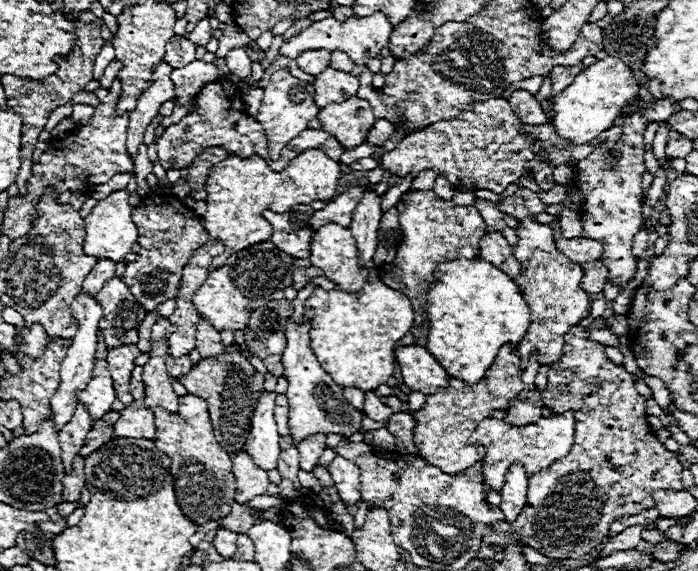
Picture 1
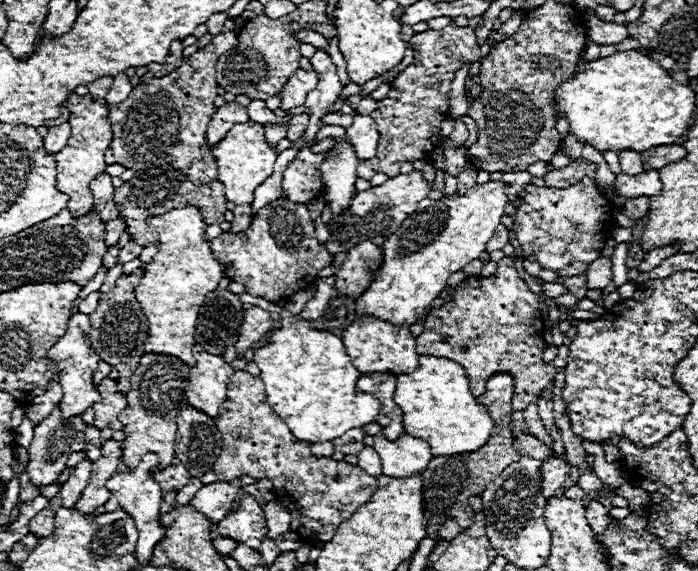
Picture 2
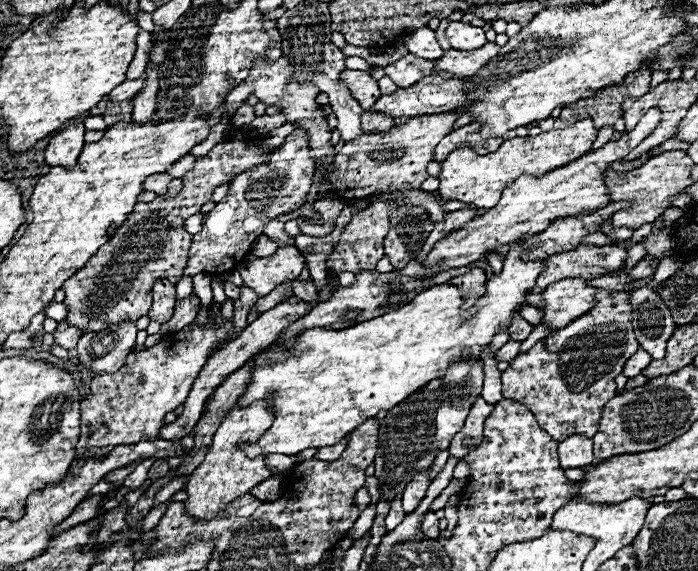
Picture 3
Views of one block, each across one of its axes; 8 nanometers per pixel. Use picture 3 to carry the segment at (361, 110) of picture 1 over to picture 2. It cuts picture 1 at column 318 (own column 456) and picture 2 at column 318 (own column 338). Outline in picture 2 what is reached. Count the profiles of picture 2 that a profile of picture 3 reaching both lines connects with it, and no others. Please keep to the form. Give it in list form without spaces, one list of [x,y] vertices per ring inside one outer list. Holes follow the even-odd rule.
[[[304,148],[298,152],[298,156],[290,162],[290,166],[284,172],[284,196],[288,196],[294,202],[308,202],[312,198],[318,198],[324,190],[322,186],[322,160],[326,158],[326,152],[312,152],[312,148]]]

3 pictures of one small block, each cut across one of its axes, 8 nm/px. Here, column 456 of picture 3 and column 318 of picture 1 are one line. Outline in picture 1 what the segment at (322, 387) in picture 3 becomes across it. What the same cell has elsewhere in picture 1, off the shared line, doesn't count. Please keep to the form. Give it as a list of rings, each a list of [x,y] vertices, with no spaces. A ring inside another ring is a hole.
[[[370,270],[368,282],[360,292],[340,292],[340,290],[316,290],[316,294],[306,304],[306,318],[312,318],[310,346],[322,364],[322,368],[332,376],[338,386],[354,386],[362,392],[376,390],[380,384],[394,374],[396,342],[412,328],[414,310],[402,292],[386,286],[378,270]]]

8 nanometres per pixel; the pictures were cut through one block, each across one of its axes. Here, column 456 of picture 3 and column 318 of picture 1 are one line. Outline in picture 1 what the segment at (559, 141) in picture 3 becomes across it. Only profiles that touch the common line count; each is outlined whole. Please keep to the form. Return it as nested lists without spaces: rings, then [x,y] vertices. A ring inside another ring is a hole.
[[[306,150],[298,154],[282,172],[270,170],[268,162],[260,156],[230,156],[210,168],[206,180],[208,210],[204,214],[204,228],[214,240],[220,240],[226,246],[222,254],[212,258],[210,268],[216,270],[224,266],[226,260],[238,250],[270,240],[272,224],[262,218],[264,210],[286,212],[296,204],[312,204],[316,200],[328,202],[334,198],[340,178],[340,162],[332,160],[320,150]]]

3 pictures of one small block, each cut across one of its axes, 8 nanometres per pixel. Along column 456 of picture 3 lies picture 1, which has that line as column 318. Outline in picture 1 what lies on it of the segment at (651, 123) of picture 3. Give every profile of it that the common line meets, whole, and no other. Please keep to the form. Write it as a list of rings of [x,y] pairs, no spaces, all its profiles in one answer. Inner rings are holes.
[[[324,224],[320,226],[310,240],[310,262],[316,268],[322,268],[324,274],[340,286],[344,292],[358,292],[366,284],[368,268],[360,268],[358,264],[358,250],[356,250],[356,240],[350,232],[350,228],[344,228],[340,224]]]

